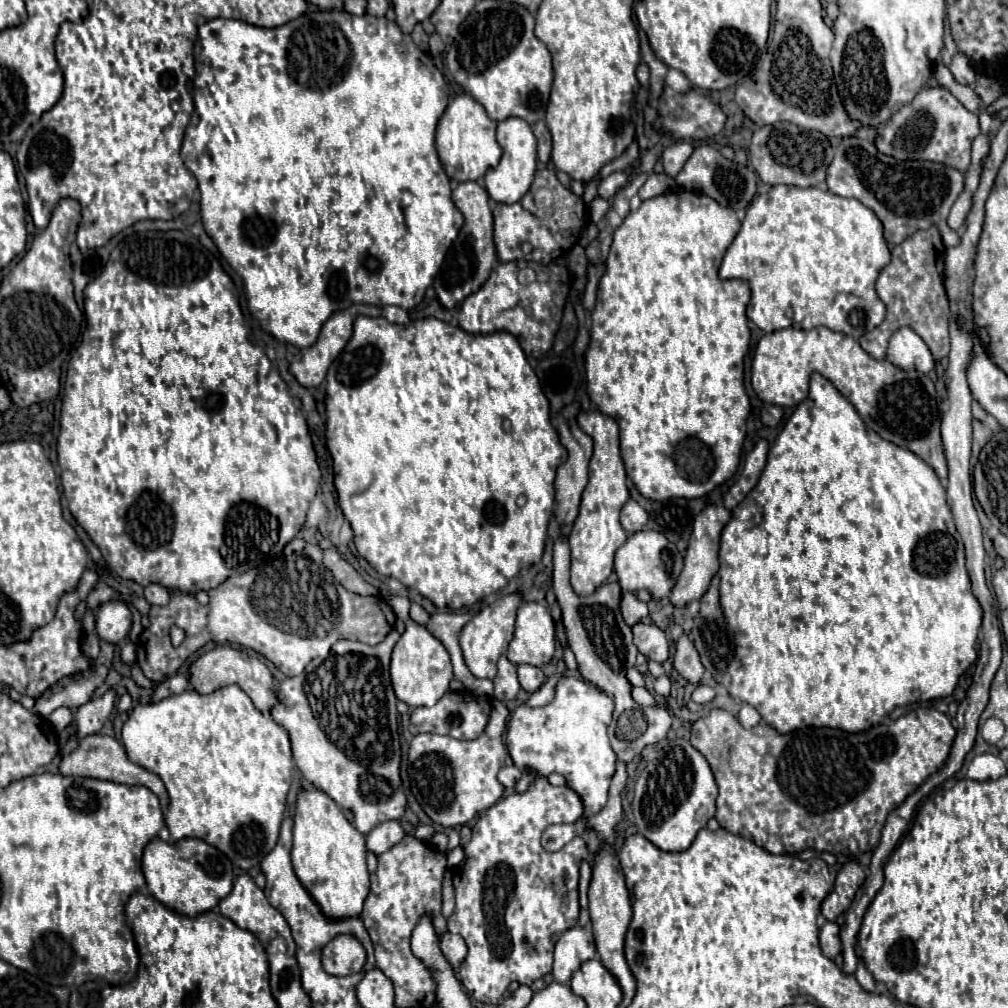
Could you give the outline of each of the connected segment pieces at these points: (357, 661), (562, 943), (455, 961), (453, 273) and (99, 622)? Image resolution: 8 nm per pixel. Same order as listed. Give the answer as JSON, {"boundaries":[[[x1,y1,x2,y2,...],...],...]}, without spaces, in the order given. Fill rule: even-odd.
{"boundaries":[[[390,631,390,635,376,647,346,639,334,643,330,655,324,661,320,661,320,665,310,663,302,677,298,675,292,679,284,679,280,683,278,695,282,695,282,699,272,709,274,721,280,727,284,727,290,735,294,763,302,771,304,779,328,793,342,809,350,811,354,815,352,825,364,835,382,821,400,819,406,813,408,803,400,779,402,749,398,737,396,695,390,683,390,655,398,639,400,633]],[[574,925,566,929,554,947,554,969,552,975,558,983,566,983,578,967,596,957,594,933,590,927]],[[444,933,444,935,442,935,442,939,440,939,440,949,442,949,446,961,448,961,454,969,458,969,458,967,462,965,462,961,466,959,466,955,468,955,468,947,466,947,462,935,454,935,454,933]],[[466,181,458,183,452,191,452,201,454,205,462,211,464,215,464,225,458,233,458,239,450,247,440,273,434,281,434,289,438,299,442,301,444,307,456,307,466,299,466,295,478,291,482,283,488,279,494,263,496,263,496,247,492,239,492,211,488,205,488,193,482,185,476,181]],[[108,601,96,613,96,631,102,641,120,643,132,627,132,611,124,601]]]}

